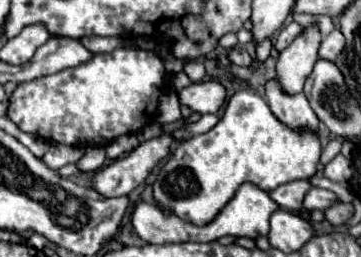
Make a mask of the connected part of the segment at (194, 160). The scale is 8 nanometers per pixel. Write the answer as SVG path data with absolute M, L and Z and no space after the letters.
M241 90L239 94L231 96L231 100L227 102L225 114L215 128L211 128L205 134L185 138L173 150L171 158L159 170L157 180L153 182L153 198L161 208L175 214L177 218L191 222L195 226L205 226L225 208L225 204L233 198L233 194L241 184L251 182L259 186L263 192L273 192L281 184L301 180L301 178L311 178L317 170L319 156L321 156L321 144L317 134L309 130L305 130L303 134L289 130L273 116L273 112L269 110L269 106L263 102L259 94L251 90Z

